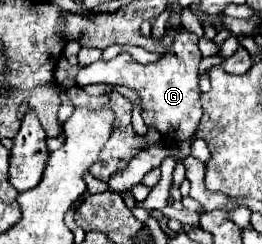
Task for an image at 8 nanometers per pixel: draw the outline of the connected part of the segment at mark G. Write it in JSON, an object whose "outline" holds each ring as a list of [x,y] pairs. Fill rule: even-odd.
{"outline":[[[182,28],[180,32],[174,34],[172,50],[158,62],[140,64],[130,54],[120,54],[114,60],[98,60],[82,68],[76,76],[76,84],[84,88],[96,82],[110,82],[110,84],[116,82],[138,90],[144,122],[148,126],[156,126],[166,140],[186,140],[196,132],[202,118],[200,86],[198,86],[198,64],[202,56],[196,42],[198,36]]]}

